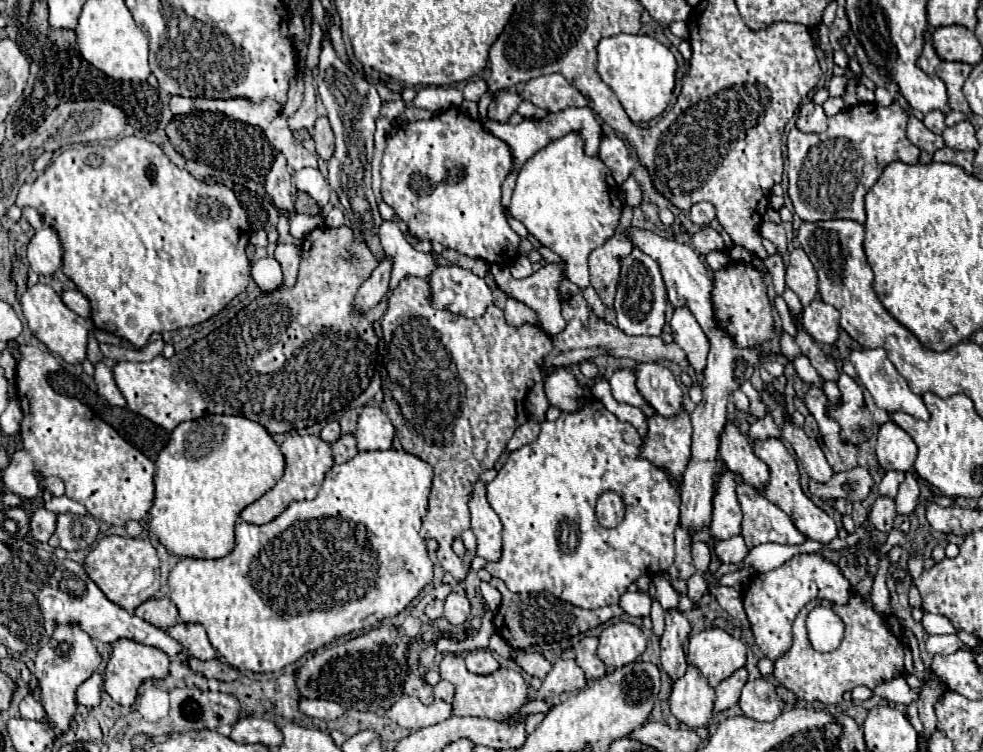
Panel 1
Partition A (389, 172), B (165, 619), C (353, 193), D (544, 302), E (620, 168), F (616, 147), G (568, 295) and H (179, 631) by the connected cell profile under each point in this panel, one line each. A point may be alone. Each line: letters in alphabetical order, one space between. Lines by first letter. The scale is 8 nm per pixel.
A
B
C
D
E F
G
H

